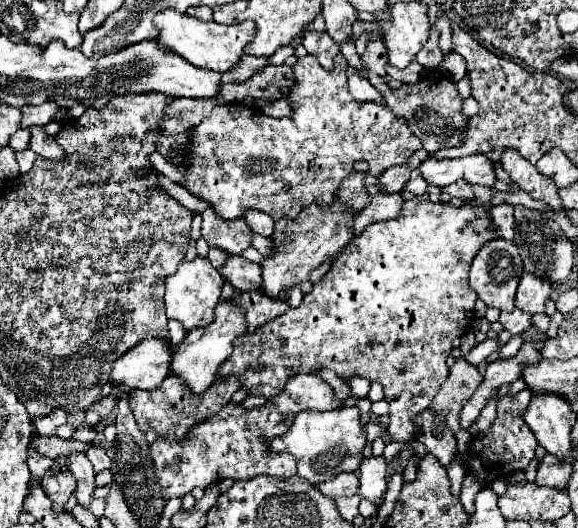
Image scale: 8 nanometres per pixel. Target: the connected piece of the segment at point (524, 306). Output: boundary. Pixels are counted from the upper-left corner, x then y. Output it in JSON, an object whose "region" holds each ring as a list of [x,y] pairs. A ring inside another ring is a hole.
{"region":[[[524,273],[518,285],[518,293],[516,293],[516,307],[522,309],[528,315],[534,313],[544,313],[544,301],[548,297],[552,297],[552,293],[556,291],[554,283],[548,281],[540,281],[536,279],[532,273]]]}

